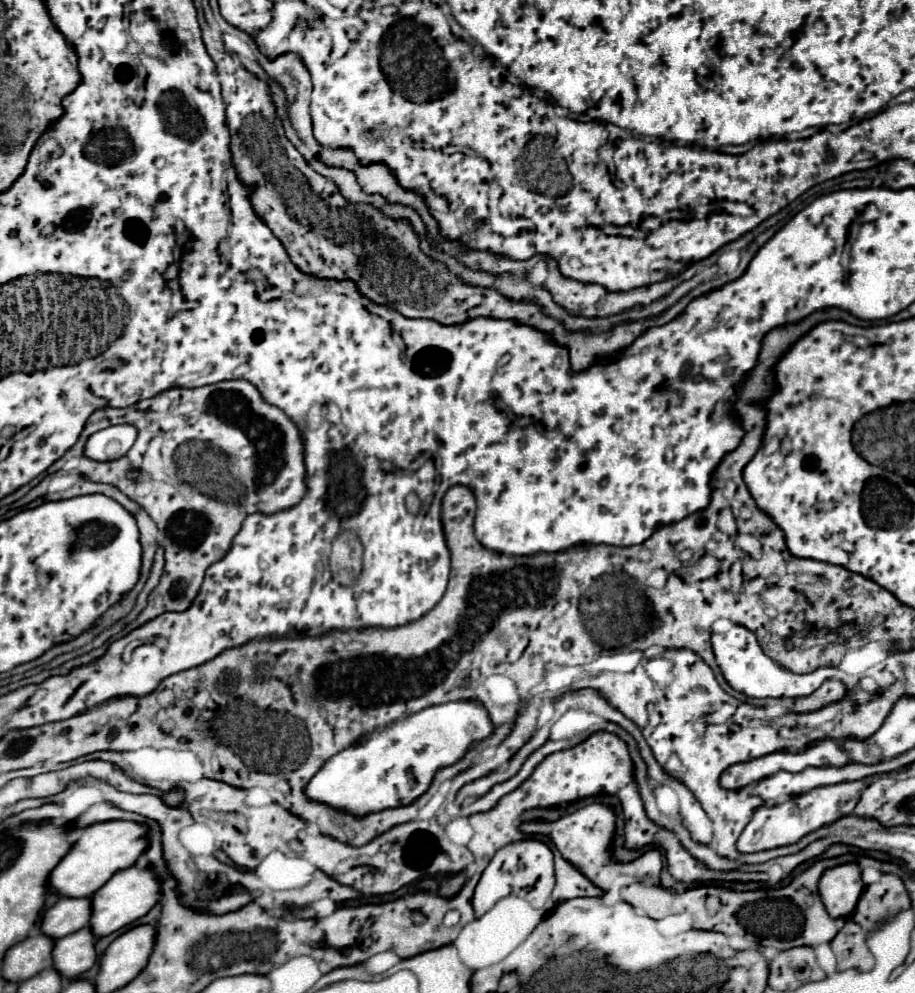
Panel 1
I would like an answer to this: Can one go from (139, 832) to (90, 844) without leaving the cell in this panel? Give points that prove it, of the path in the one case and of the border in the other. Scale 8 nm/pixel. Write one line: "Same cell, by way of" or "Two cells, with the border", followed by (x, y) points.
Same cell, by way of (113, 848)

